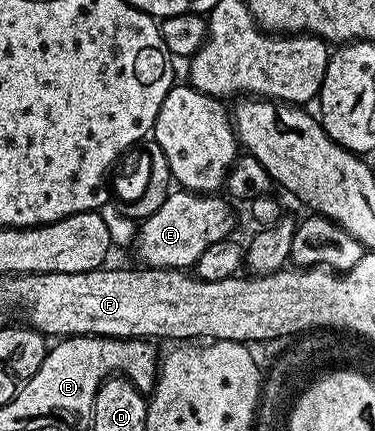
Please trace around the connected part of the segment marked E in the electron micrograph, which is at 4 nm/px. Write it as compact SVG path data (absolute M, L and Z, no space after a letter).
M182 188L169 192L162 207L152 209L149 217L144 222L139 222L134 238L134 250L136 249L137 255L144 260L141 262L149 269L188 271L195 266L198 255L202 255L202 251L206 251L206 247L219 241L229 240L233 236L232 228L236 225L236 217L232 214L231 207L227 205L229 202L223 196L221 197L211 193L189 193L187 189Z

